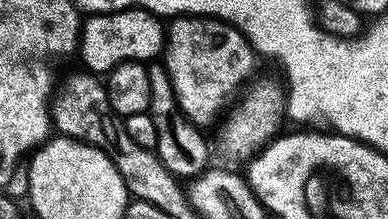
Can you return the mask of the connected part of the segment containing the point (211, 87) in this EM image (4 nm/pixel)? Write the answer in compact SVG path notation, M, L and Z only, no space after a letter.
M177 16L166 25L161 60L173 82L181 115L196 128L207 130L219 115L222 117L228 111L229 105L240 95L239 87L254 74L257 53L225 20L213 20L209 16Z

